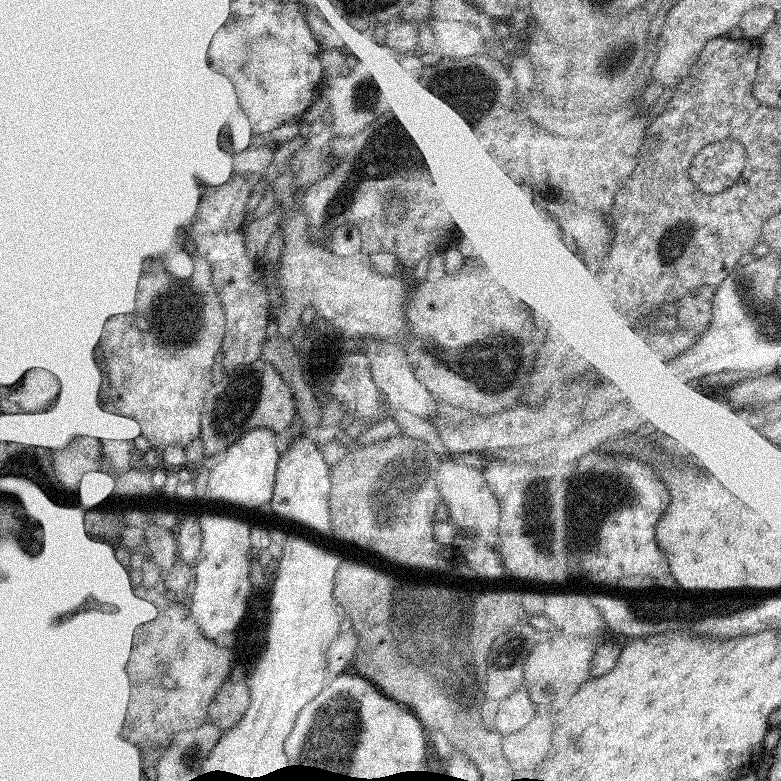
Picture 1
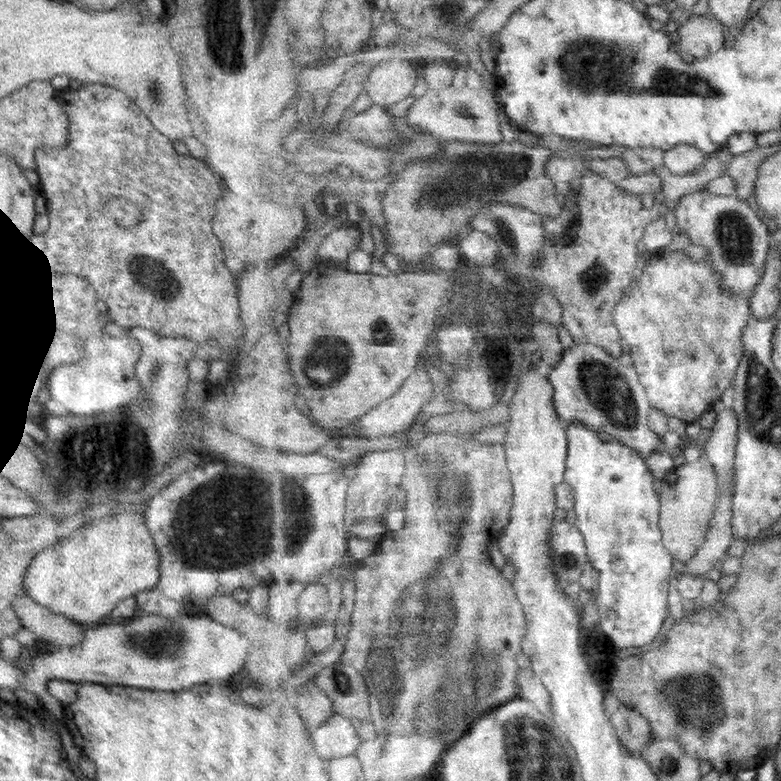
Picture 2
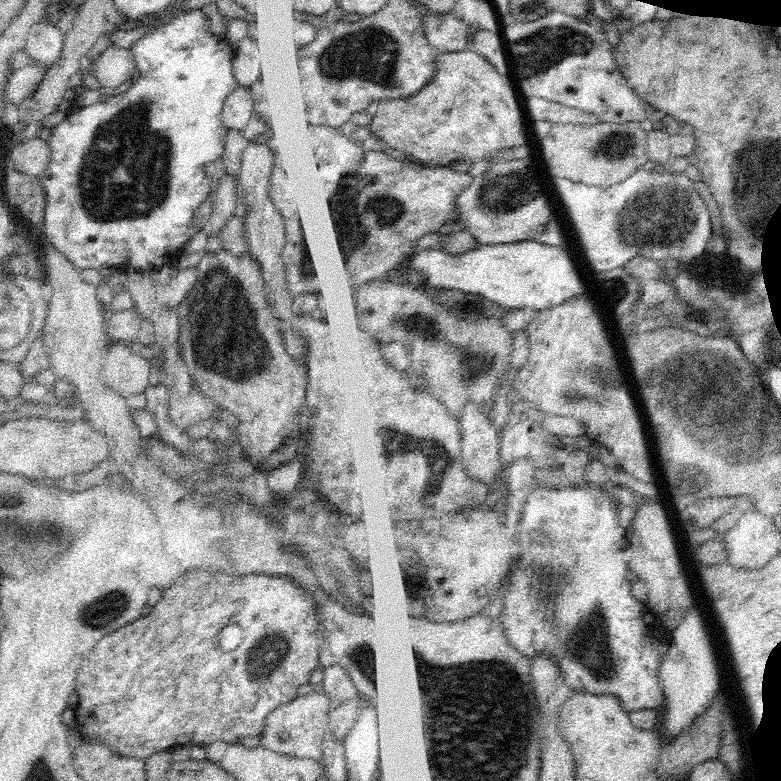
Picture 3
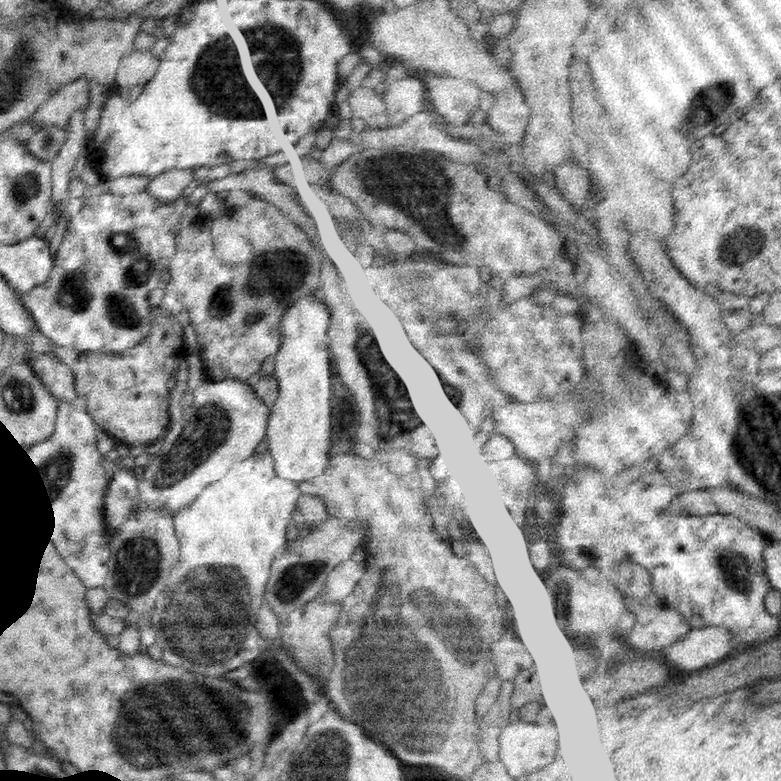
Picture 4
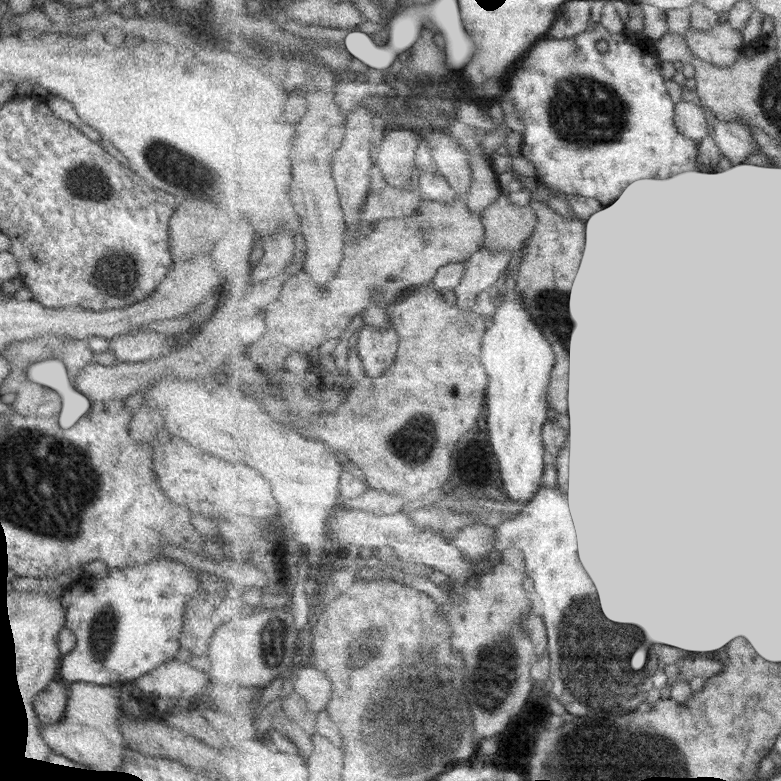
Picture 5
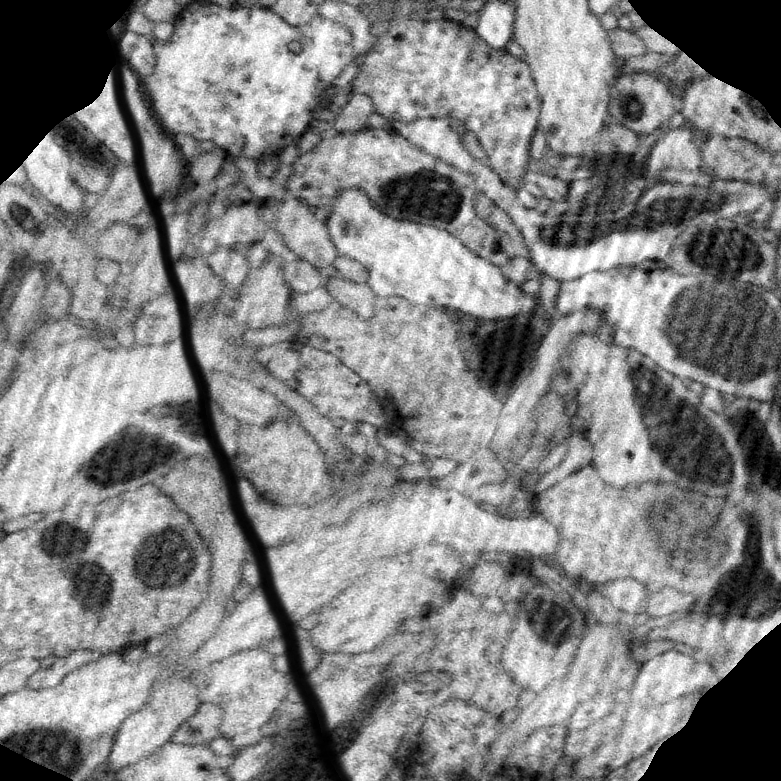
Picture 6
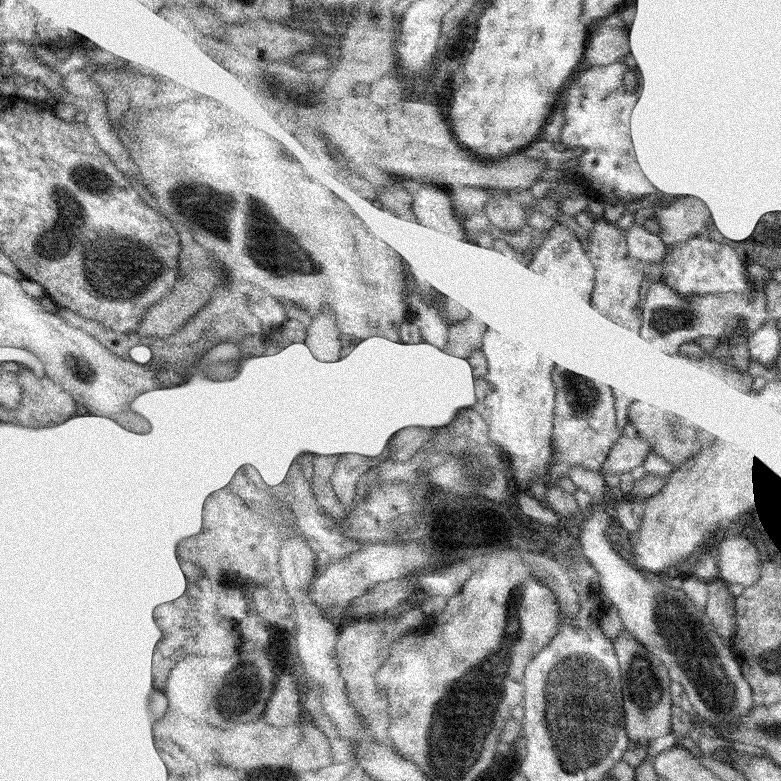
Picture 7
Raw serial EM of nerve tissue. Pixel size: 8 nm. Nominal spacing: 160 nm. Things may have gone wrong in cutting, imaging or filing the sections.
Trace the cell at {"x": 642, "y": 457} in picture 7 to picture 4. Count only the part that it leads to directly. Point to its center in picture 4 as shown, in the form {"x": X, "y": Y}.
{"x": 93, "y": 301}

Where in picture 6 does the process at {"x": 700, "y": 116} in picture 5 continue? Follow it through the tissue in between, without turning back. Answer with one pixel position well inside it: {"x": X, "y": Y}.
{"x": 296, "y": 7}

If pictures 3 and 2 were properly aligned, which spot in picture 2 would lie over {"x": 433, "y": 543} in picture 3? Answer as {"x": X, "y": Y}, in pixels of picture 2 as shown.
{"x": 269, "y": 398}

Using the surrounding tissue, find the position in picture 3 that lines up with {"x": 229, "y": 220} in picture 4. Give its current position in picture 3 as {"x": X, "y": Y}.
{"x": 272, "y": 177}

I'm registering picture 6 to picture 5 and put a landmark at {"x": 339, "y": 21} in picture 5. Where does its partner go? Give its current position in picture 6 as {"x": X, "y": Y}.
{"x": 52, "y": 255}

